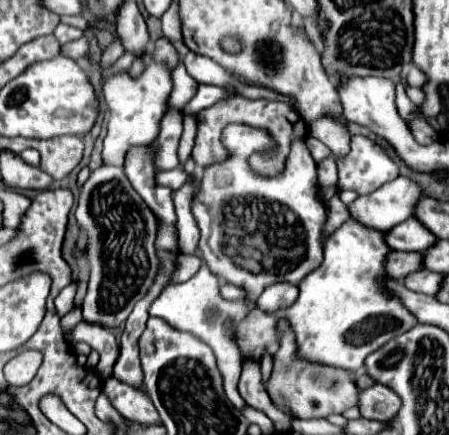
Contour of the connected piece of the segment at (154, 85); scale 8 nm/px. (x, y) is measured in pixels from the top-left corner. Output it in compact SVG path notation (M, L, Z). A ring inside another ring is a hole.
M163 36L155 42L155 48L147 58L145 70L139 76L131 76L129 72L115 72L107 76L107 80L103 80L103 98L109 108L109 130L103 140L103 164L123 166L125 152L131 146L151 144L159 136L159 126L169 110L167 100L173 90L173 82L167 72L167 60L171 66L177 66L181 62L181 56Z

